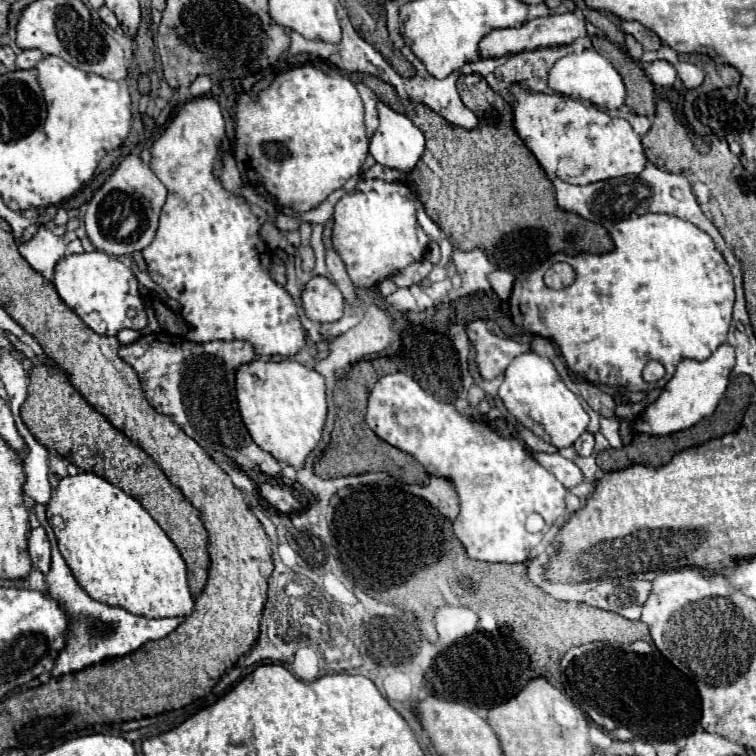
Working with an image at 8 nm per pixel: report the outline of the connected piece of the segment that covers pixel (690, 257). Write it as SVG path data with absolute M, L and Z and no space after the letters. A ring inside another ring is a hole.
M644 214L634 220L622 220L614 226L612 240L616 248L610 254L566 256L566 262L576 272L576 280L560 292L550 290L542 282L542 276L554 258L534 272L520 274L510 296L510 312L512 316L522 316L524 330L556 342L568 368L590 382L624 386L632 392L662 388L672 378L676 364L682 358L706 360L722 342L726 342L734 308L732 272L704 230L672 214ZM650 360L658 360L666 368L666 376L656 384L646 384L642 380L642 368Z

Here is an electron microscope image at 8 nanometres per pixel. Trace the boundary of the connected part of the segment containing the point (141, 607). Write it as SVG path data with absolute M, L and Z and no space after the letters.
M76 474L60 480L46 508L48 516L62 516L64 528L58 532L58 548L66 564L70 566L80 588L108 606L120 606L136 616L166 618L166 616L188 616L194 608L192 594L188 590L186 564L178 554L176 546L156 524L156 520L136 502L124 494L118 486L112 486L96 474Z

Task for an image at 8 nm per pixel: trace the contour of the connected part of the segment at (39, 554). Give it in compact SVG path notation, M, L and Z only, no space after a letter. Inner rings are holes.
M42 526L30 530L30 534L28 534L28 552L30 552L32 564L42 574L46 574L48 568L50 568L50 542L48 542L48 536L46 536Z

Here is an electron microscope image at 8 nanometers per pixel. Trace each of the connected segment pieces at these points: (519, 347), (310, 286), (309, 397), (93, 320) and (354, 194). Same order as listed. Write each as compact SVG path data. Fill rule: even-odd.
M484 320L468 324L466 334L476 350L476 364L482 378L492 380L506 370L506 366L520 354L530 352L528 344L520 344L512 338L500 338L486 328Z
M314 276L302 290L302 306L310 320L314 322L338 322L344 314L344 296L324 276Z
M284 358L280 362L256 360L236 370L238 410L252 440L276 460L300 468L320 440L326 422L324 378L304 364Z
M100 250L64 256L64 260L56 264L54 288L58 296L66 302L66 306L72 308L80 316L80 320L96 334L116 336L116 332L122 328L142 330L146 326L144 304L140 300L138 280L134 278L132 270L124 266L118 258L112 258ZM128 310L136 310L136 318L132 322L126 322Z
M362 178L352 192L338 200L334 206L332 242L350 280L358 288L368 288L424 258L430 238L416 222L418 206L420 200L404 182L384 182L376 178Z

